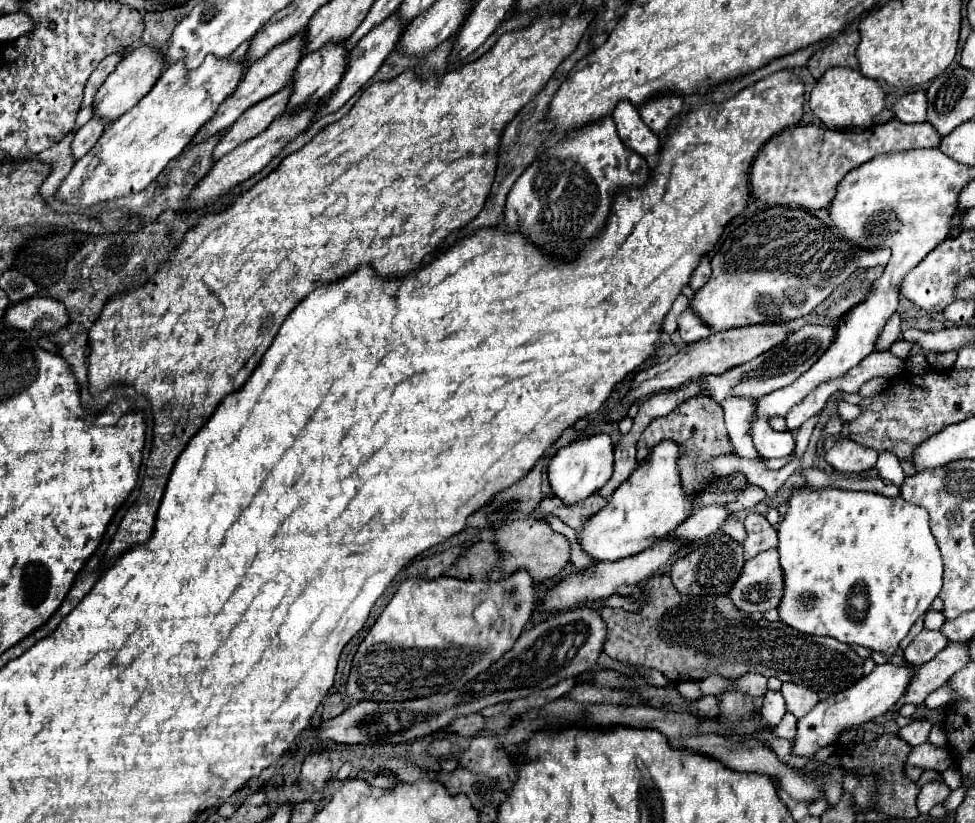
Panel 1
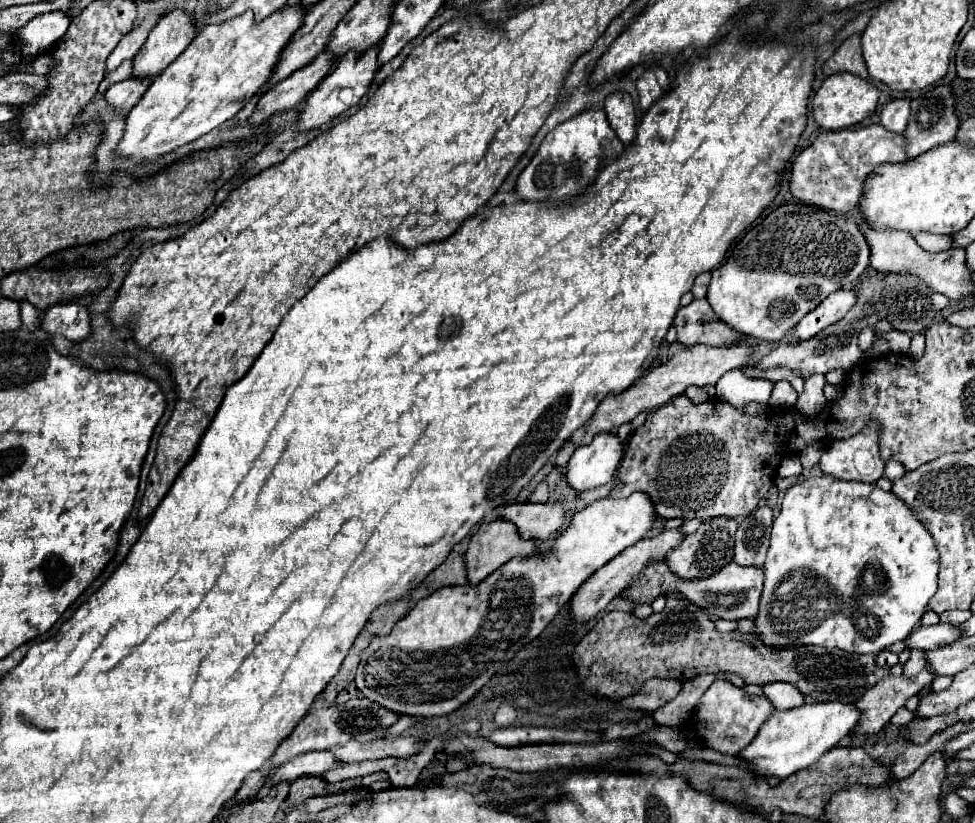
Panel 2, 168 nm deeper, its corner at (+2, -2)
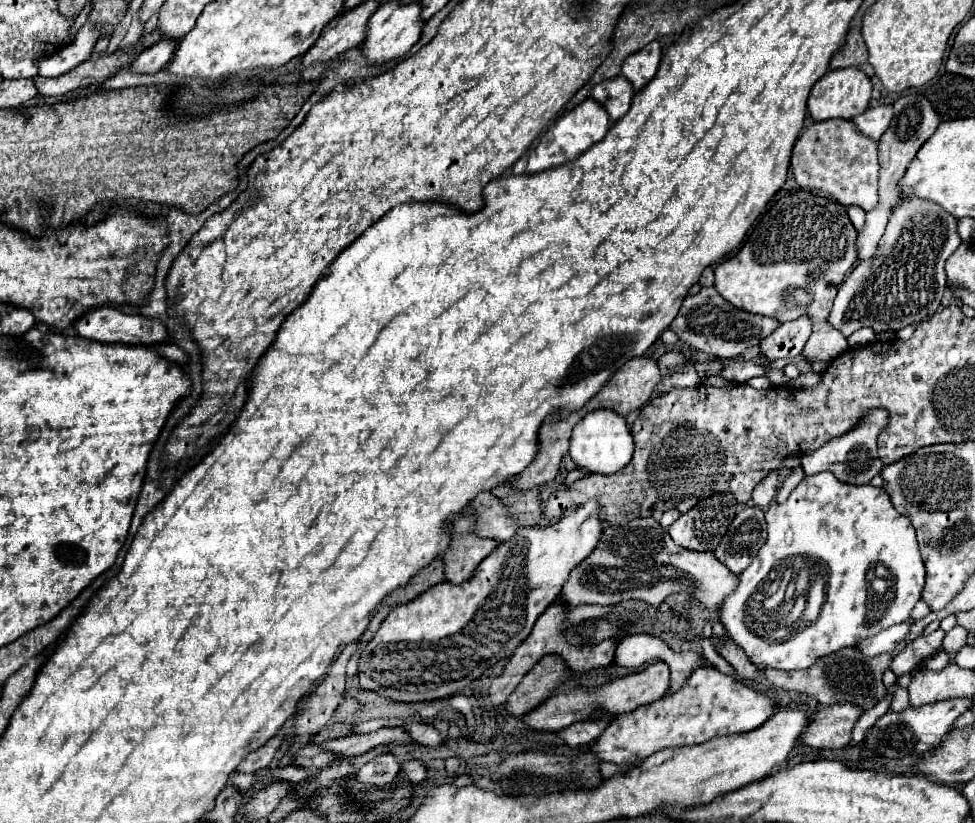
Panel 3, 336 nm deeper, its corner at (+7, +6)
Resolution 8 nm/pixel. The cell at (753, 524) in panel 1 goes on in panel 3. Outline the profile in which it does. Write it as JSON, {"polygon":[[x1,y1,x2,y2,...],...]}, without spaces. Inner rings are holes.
{"polygon":[[747,505,733,519,731,527,723,535,721,543,715,547,713,555,721,563,725,563,733,573,743,573,767,539,765,529,767,525,763,509,757,505]]}

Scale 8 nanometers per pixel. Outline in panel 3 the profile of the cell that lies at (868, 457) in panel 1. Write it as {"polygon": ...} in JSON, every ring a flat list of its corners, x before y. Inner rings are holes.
{"polygon":[[881,409,869,411,869,415,865,415,865,419,857,423,857,427,853,427,853,431,847,431,845,435,831,439,823,447,801,455,801,465,805,475,831,471,843,483,851,483,851,485,869,483,883,469,883,463,877,455,877,435,881,433,881,427,885,427,885,423,889,423,889,411,881,411]]}

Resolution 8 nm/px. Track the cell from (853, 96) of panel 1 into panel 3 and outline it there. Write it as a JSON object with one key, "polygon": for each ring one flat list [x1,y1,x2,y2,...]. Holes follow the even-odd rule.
{"polygon":[[845,67,845,69,829,69,811,89,807,109,813,121,825,121,825,119,853,119,861,115,869,101,871,101,873,85,869,77,859,71,857,67]]}

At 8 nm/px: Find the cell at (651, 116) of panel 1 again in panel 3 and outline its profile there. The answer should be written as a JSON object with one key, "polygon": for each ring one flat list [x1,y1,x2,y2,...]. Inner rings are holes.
{"polygon":[[657,41,645,45,641,51,629,55,623,63,623,77,627,77,635,91,641,91,657,73,661,61,661,47]]}

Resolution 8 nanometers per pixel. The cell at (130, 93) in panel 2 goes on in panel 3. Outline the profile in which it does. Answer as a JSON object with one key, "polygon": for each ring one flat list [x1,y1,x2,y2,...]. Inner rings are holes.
{"polygon":[[167,39,159,41,155,45,147,47,145,51,137,53,137,59,133,59,133,63,127,69,135,75,141,75,141,73,155,75,169,63,173,49,175,49,175,41,167,41]]}

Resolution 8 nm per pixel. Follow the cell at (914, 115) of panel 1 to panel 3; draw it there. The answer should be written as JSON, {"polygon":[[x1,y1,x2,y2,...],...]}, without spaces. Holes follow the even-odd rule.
{"polygon":[[879,105,879,107,871,107,865,113,857,115,853,119,853,123,871,139,881,139,881,135,885,133,885,127,889,127,893,119,893,107,891,105]]}

